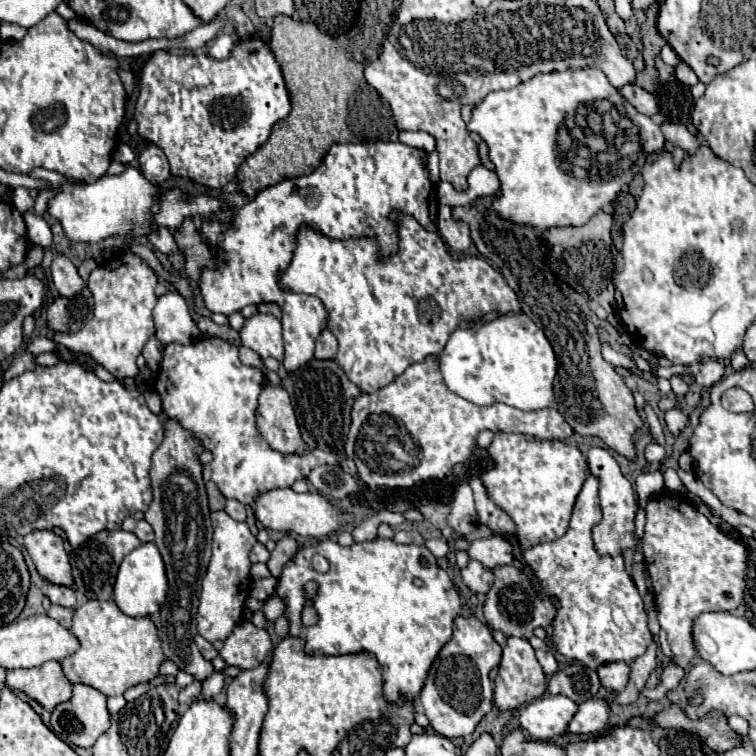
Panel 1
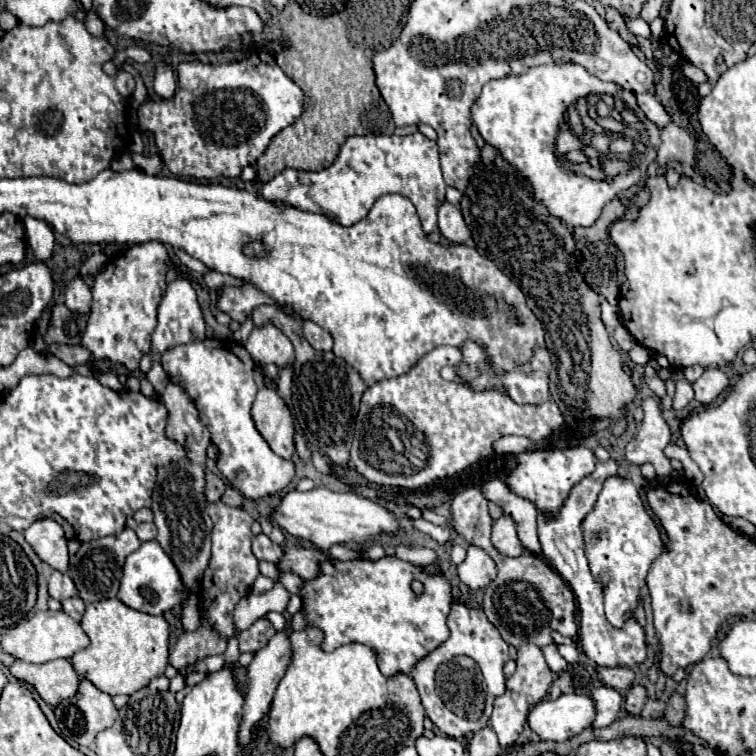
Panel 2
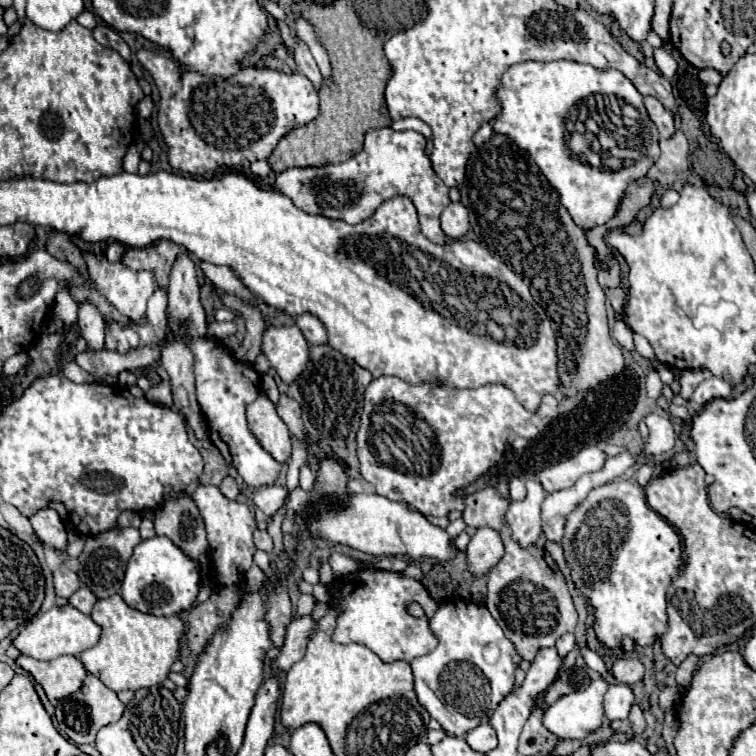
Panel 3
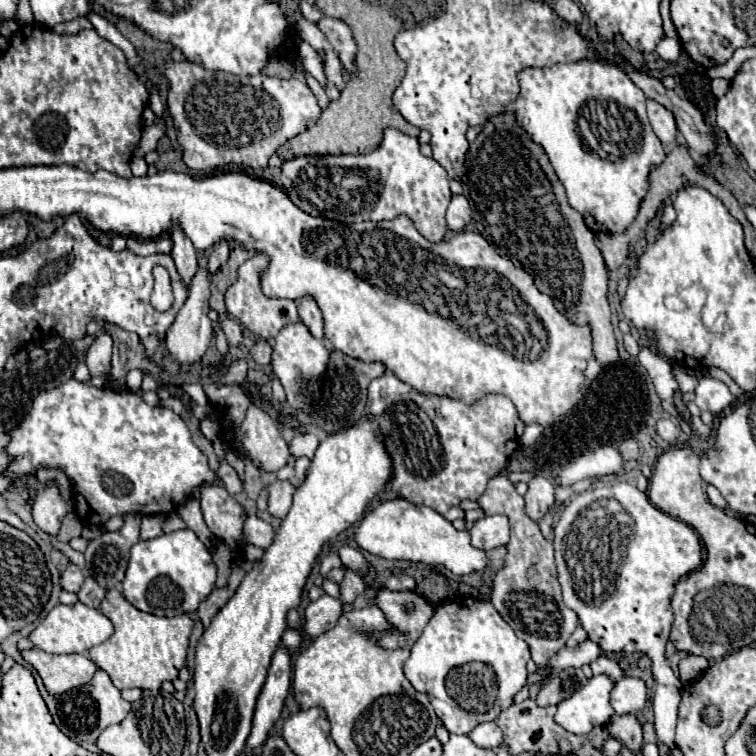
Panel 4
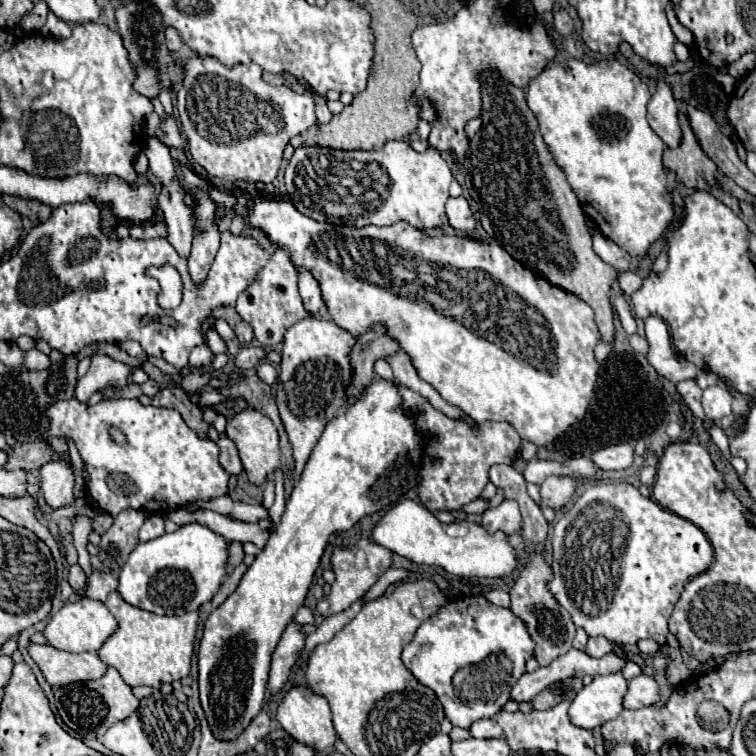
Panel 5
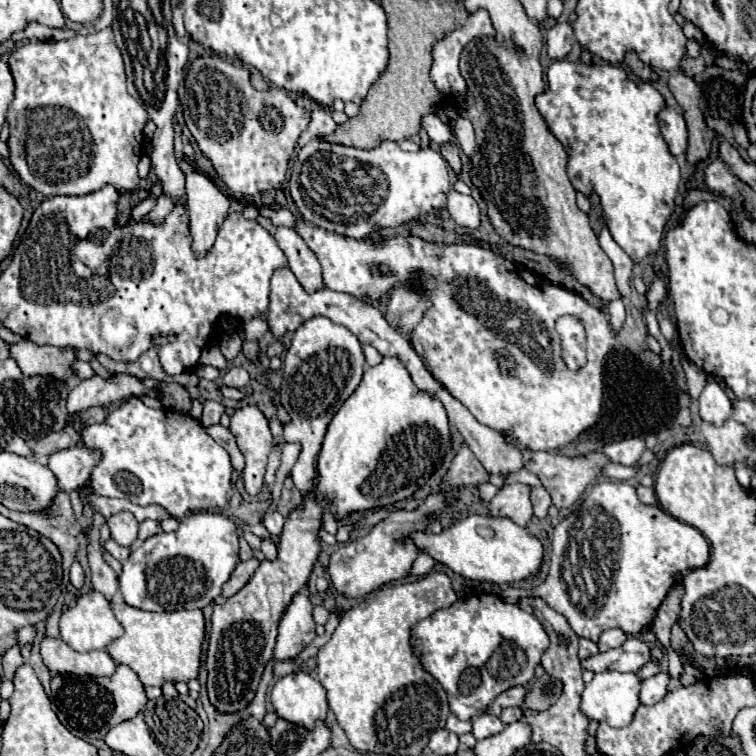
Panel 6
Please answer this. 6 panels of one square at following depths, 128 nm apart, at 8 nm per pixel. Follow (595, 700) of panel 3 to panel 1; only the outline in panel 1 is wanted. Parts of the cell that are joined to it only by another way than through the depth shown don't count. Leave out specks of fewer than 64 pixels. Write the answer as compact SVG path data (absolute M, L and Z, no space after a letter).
M542 696L520 710L520 726L536 740L548 740L566 732L578 704L568 696Z

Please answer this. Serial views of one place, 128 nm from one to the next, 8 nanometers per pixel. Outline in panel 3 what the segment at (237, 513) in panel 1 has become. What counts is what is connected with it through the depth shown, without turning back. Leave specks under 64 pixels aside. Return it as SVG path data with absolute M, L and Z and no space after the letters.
M226 476L224 480L222 480L222 484L220 484L220 492L226 496L226 498L236 498L238 496L238 484L236 484L236 480L232 478L232 476Z

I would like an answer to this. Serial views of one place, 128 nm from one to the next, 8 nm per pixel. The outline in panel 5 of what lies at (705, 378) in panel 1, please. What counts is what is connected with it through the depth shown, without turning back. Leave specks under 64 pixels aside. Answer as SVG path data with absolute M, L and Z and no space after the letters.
M708 386L702 394L702 408L710 420L722 420L732 414L732 396L720 386Z

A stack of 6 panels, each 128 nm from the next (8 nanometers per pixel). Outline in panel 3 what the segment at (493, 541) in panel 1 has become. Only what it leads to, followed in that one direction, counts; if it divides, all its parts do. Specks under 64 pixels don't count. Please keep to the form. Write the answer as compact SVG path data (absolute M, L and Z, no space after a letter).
M526 482L526 498L512 502L506 512L506 522L512 528L512 536L520 546L530 546L542 532L540 506L544 502L544 488L540 482Z

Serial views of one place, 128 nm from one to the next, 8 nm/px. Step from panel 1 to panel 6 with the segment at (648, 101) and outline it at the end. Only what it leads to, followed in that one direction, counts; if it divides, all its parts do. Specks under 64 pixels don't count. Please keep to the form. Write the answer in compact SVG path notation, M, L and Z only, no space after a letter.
M672 106L660 112L660 130L670 148L672 156L680 156L688 148L688 132L682 114L678 114Z

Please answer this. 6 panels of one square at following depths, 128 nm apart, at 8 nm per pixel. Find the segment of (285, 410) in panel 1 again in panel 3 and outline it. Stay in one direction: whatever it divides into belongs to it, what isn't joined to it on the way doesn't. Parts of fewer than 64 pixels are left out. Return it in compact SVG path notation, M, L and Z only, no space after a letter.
M260 394L248 408L246 408L248 428L260 446L280 464L290 460L292 442L286 424L276 414L276 406Z

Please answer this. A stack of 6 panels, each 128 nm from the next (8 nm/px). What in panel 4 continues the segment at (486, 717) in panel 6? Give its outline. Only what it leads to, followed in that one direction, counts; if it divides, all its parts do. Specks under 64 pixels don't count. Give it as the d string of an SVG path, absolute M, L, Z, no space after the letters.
M496 722L478 724L470 734L470 740L482 748L498 748L502 744L502 732Z

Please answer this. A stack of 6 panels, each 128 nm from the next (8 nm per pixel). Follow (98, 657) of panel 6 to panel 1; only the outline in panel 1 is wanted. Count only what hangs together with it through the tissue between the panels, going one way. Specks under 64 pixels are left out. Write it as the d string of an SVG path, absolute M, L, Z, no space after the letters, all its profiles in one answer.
M56 660L44 662L38 668L8 670L6 686L28 694L50 712L60 702L66 702L72 696L72 684L66 680L66 676L62 674L62 666Z

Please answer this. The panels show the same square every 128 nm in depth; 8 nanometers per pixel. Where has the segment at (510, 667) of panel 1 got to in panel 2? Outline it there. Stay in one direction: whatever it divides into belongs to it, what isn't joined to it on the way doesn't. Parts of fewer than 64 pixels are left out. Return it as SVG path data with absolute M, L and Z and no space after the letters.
M524 644L524 646L520 646L516 664L518 664L516 674L514 674L512 678L508 678L508 682L506 682L506 692L496 698L496 702L494 702L494 712L492 712L492 718L490 718L490 726L492 726L492 730L498 734L500 746L502 746L504 750L510 748L512 744L516 744L516 740L518 740L518 736L520 736L524 724L526 724L530 706L538 704L538 702L546 696L546 692L548 692L548 688L550 688L550 684L552 684L552 680L554 680L552 670L548 668L548 664L546 664L546 660L544 660L542 650L540 650L538 646L534 646L534 644Z

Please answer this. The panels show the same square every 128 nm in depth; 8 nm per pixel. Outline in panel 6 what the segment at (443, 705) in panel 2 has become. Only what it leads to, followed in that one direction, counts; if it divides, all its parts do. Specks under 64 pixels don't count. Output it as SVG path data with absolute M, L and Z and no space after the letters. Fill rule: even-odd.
M494 594L458 600L450 608L434 612L416 624L412 640L422 658L422 666L442 684L448 694L450 710L460 720L470 720L486 712L500 692L528 684L548 648L548 634L538 618ZM480 668L486 668L486 680Z

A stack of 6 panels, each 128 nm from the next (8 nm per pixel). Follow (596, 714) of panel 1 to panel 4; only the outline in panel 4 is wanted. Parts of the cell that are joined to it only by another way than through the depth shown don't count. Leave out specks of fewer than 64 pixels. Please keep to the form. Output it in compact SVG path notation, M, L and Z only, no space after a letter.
M622 678L612 690L612 708L616 714L636 714L644 708L648 698L646 684L642 678Z

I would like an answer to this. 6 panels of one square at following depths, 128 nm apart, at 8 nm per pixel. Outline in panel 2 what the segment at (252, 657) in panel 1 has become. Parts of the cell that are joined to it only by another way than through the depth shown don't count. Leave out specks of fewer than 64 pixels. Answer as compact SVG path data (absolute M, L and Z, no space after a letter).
M260 618L256 620L248 630L244 630L238 636L240 642L240 652L258 652L260 648L264 648L268 644L268 640L276 634L274 626L270 624L270 620Z

